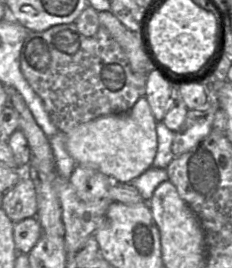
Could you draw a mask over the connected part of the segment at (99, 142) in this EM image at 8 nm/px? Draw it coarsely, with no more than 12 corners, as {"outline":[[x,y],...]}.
{"outline":[[146,98],[66,134],[76,164],[130,183],[157,151]]}

